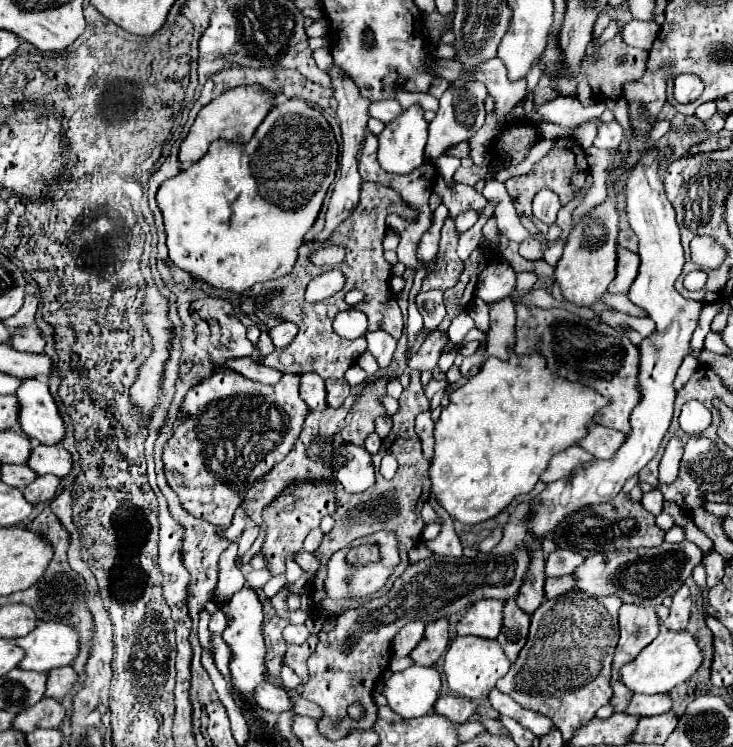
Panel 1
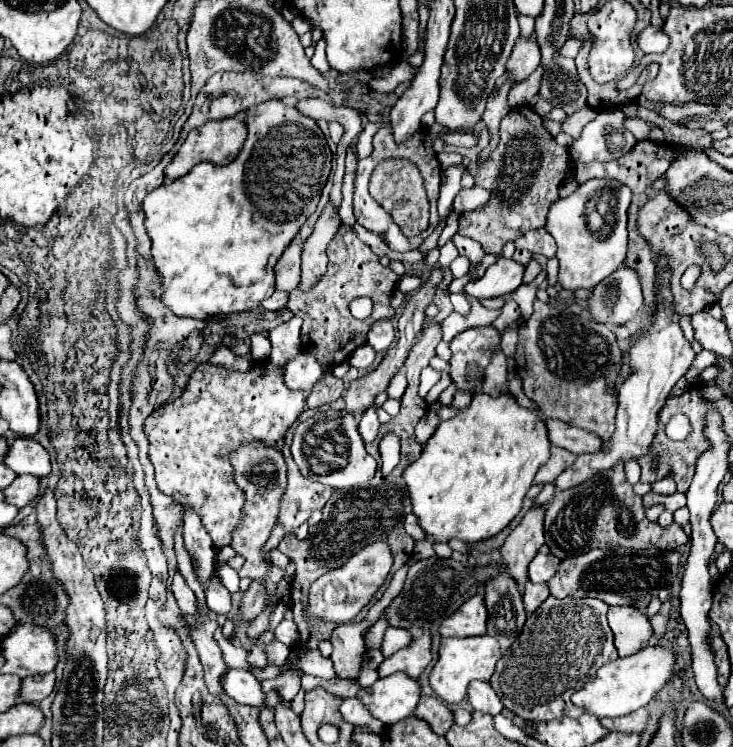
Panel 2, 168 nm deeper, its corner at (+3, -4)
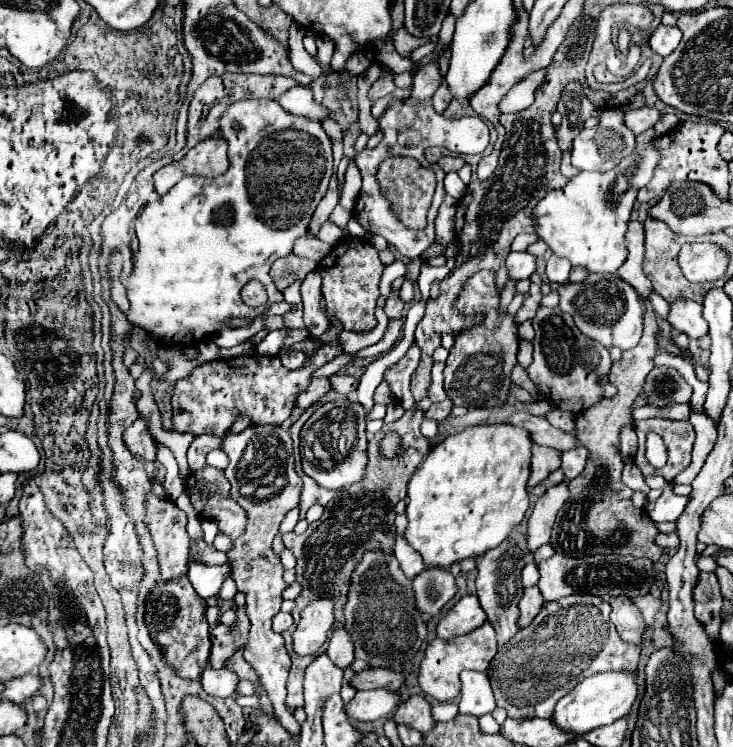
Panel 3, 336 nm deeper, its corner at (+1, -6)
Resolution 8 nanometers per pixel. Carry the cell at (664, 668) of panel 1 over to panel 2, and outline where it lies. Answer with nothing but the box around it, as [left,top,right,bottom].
[572,647,676,719]

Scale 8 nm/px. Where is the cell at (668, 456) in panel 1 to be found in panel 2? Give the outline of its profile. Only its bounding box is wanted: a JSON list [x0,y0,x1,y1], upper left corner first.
[652,477,676,495]

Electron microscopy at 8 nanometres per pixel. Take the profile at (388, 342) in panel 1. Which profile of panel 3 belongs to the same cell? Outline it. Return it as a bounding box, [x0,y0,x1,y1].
[386,291,404,319]

